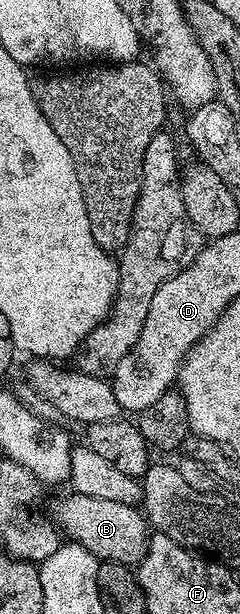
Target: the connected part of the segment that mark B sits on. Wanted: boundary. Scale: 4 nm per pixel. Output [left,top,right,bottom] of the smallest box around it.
[55,493,151,565]

